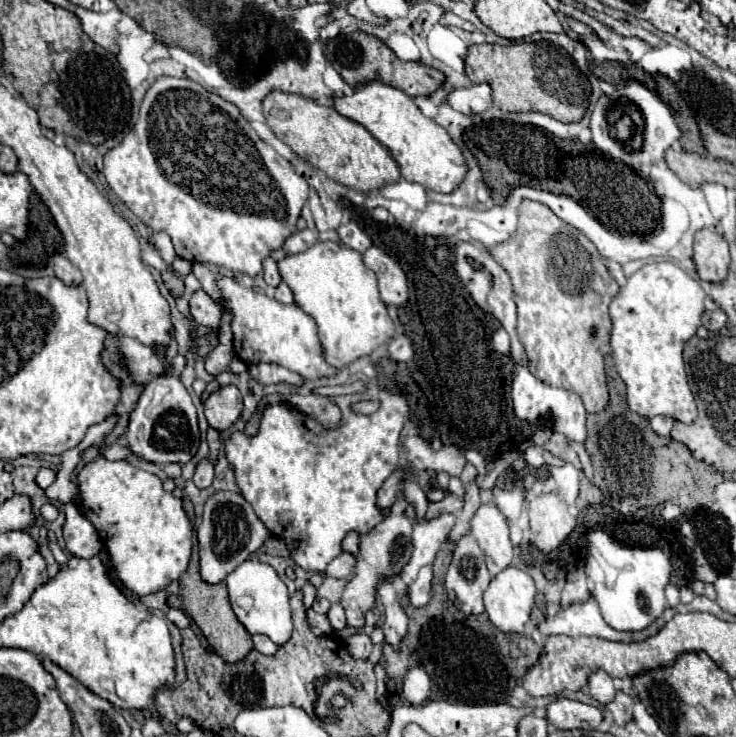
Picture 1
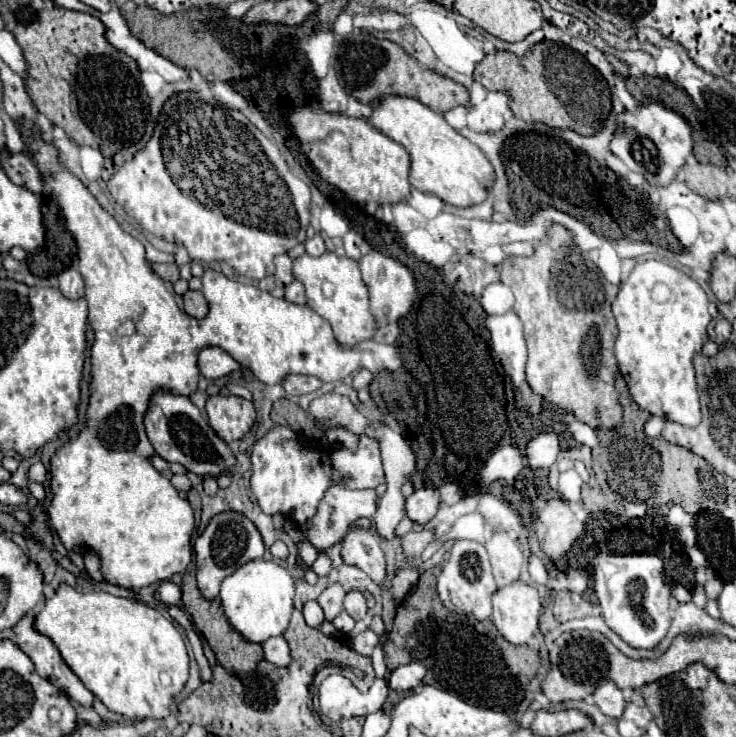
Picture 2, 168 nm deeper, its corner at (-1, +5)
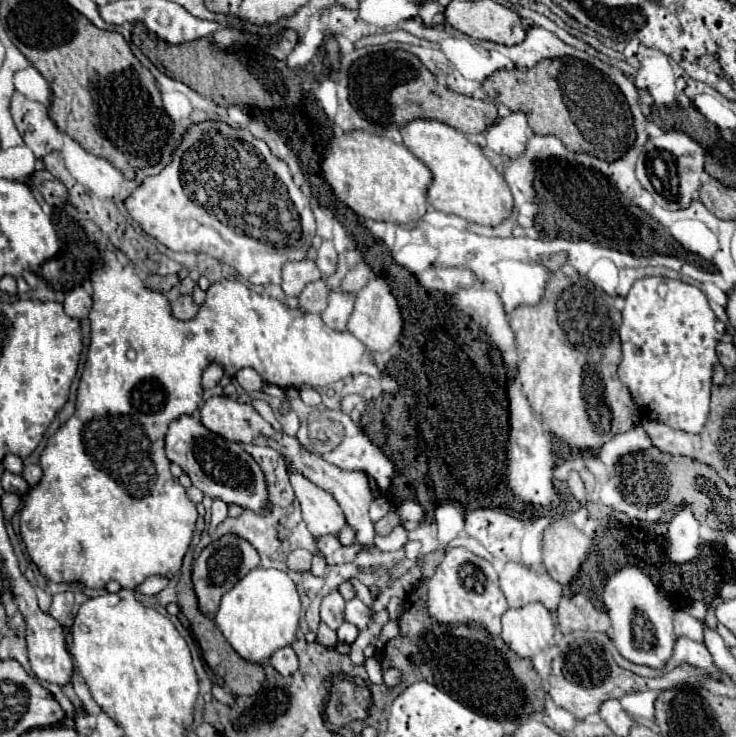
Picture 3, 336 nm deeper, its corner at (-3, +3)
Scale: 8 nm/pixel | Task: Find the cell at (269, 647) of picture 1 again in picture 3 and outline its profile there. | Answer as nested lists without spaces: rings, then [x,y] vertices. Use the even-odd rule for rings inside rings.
[[[284,646],[270,656],[268,664],[274,666],[282,676],[290,676],[298,670],[298,656],[290,646]]]

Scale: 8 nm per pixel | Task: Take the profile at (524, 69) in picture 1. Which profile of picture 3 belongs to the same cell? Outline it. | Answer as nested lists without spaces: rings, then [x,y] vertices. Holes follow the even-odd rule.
[[[548,58],[540,60],[534,68],[522,70],[496,70],[482,84],[484,92],[508,106],[522,110],[528,126],[536,134],[552,134],[560,138],[566,148],[594,154],[602,160],[620,158],[628,144],[634,142],[632,114],[620,88],[598,68],[578,58]]]

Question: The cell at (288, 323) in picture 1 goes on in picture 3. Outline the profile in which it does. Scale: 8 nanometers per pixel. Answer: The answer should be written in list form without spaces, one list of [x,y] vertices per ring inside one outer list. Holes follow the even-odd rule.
[[[100,248],[102,254],[102,262],[94,266],[94,270],[90,272],[90,280],[92,280],[92,310],[90,310],[90,350],[88,350],[88,360],[84,364],[82,376],[80,376],[80,386],[78,386],[78,396],[76,396],[76,412],[74,416],[58,428],[58,432],[48,440],[46,450],[40,456],[40,468],[44,470],[42,480],[38,482],[38,486],[34,486],[24,502],[24,508],[20,510],[20,532],[22,532],[22,540],[26,544],[26,550],[32,558],[32,562],[38,566],[38,570],[54,582],[84,582],[88,588],[104,588],[108,580],[116,580],[122,588],[138,588],[146,578],[150,576],[164,576],[164,578],[174,578],[180,574],[182,568],[182,560],[184,554],[192,542],[192,534],[194,534],[194,526],[196,526],[196,506],[190,502],[190,498],[186,496],[184,486],[180,486],[176,480],[172,480],[170,474],[170,460],[164,454],[164,434],[168,430],[168,424],[172,420],[176,420],[182,414],[194,414],[198,404],[202,402],[202,386],[200,386],[200,378],[202,378],[202,370],[212,364],[218,362],[224,366],[228,376],[234,376],[236,370],[240,368],[254,368],[264,382],[276,384],[280,388],[300,388],[300,386],[310,386],[310,388],[322,388],[322,386],[330,386],[342,378],[354,376],[354,374],[368,374],[372,378],[382,378],[384,370],[380,370],[380,366],[374,362],[372,354],[366,354],[366,346],[362,346],[362,342],[358,342],[358,338],[354,338],[354,334],[350,332],[336,332],[332,328],[328,328],[320,314],[310,314],[304,312],[300,308],[290,308],[284,302],[258,294],[254,290],[250,290],[248,286],[244,286],[238,280],[218,280],[212,282],[208,292],[206,292],[206,300],[200,306],[200,312],[196,318],[182,322],[174,318],[174,314],[170,314],[170,302],[162,292],[150,290],[142,278],[138,276],[136,268],[132,264],[122,264],[116,256],[116,252],[108,250],[108,248]]]

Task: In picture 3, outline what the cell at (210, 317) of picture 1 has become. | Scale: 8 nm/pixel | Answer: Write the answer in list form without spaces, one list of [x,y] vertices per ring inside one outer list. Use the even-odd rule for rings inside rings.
[[[180,296],[176,302],[172,302],[172,314],[178,320],[190,320],[198,314],[198,304],[194,302],[192,296]]]

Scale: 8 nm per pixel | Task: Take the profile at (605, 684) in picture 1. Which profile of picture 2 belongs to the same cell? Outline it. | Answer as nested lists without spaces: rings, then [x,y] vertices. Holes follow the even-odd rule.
[[[604,682],[604,684],[600,684],[600,688],[596,688],[594,702],[602,710],[602,714],[616,718],[616,720],[624,714],[624,708],[626,708],[622,690],[616,688],[616,684],[612,684],[612,682]]]

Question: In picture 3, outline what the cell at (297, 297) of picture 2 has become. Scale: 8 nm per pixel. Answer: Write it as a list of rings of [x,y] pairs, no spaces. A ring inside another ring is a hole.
[[[324,280],[310,282],[298,296],[300,308],[304,312],[322,312],[326,308],[326,298],[328,298],[328,286]]]

